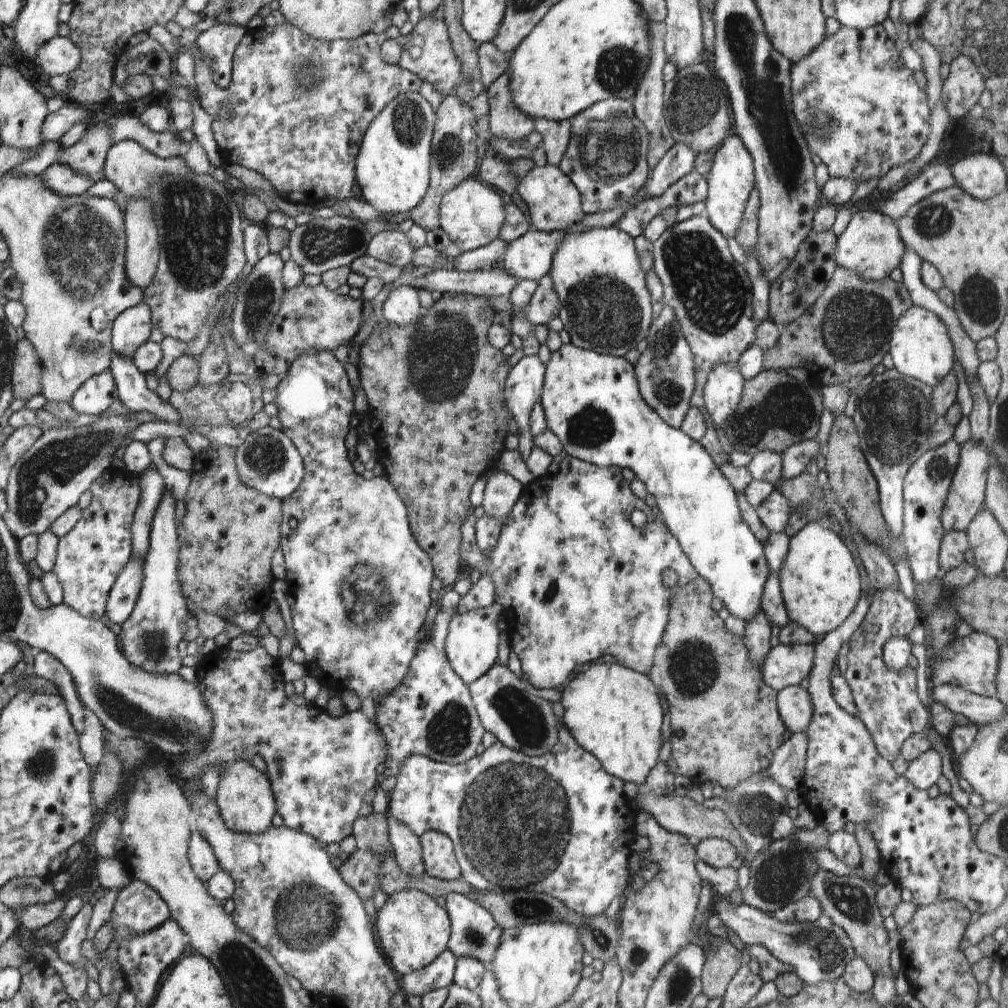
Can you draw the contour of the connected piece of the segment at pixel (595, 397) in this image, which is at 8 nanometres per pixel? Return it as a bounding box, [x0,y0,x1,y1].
[539,343,771,622]

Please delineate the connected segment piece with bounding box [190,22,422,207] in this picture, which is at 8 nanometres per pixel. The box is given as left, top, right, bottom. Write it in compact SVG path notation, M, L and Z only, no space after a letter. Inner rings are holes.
M288 22L276 27L264 26L257 29L247 28L246 34L242 37L242 40L238 43L234 51L231 83L230 86L226 88L220 88L212 80L212 66L210 66L210 60L207 60L206 57L202 55L204 52L202 52L196 44L191 45L190 48L192 54L194 54L194 58L196 58L194 76L196 97L199 100L200 106L213 118L211 126L213 137L222 154L222 158L224 158L224 163L228 165L242 165L254 172L259 172L262 176L266 177L266 180L270 182L280 198L300 206L310 205L314 207L315 203L324 202L327 199L333 198L338 201L342 199L351 199L354 196L352 188L354 188L354 182L357 181L355 162L357 154L359 153L360 143L362 142L368 125L376 118L377 114L382 112L382 109L391 100L396 98L396 96L405 92L418 93L420 85L422 84L420 78L414 73L400 68L397 64L389 65L383 62L381 57L381 45L377 42L377 36L372 33L362 35L355 39L321 41L320 39L308 37L307 34L304 34L299 28L296 28ZM224 105L230 105L232 109L231 116L226 121L223 121L219 116L220 109Z

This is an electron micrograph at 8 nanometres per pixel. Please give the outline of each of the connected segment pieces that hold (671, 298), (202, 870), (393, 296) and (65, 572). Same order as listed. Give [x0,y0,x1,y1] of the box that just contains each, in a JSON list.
[[653,214,757,412],[187,829,221,884],[383,285,422,326],[51,468,140,619]]

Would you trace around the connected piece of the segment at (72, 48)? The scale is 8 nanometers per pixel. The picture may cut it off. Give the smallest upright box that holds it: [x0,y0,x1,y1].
[36,37,81,76]

